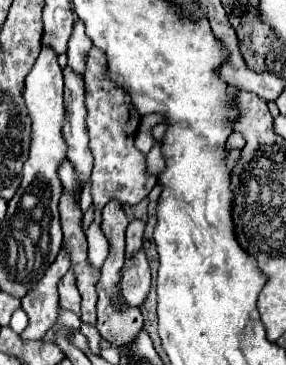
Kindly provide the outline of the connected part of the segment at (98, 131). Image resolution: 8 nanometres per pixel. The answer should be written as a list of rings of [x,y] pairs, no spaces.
[[[92,48],[86,58],[84,70],[84,88],[86,88],[86,130],[88,130],[88,148],[94,156],[92,170],[92,204],[94,204],[94,220],[88,228],[88,260],[94,268],[100,268],[108,256],[108,242],[104,240],[104,232],[100,228],[102,208],[110,200],[118,200],[122,206],[134,206],[148,196],[148,192],[156,186],[156,176],[146,172],[146,156],[134,148],[136,128],[140,126],[140,116],[130,108],[130,96],[114,86],[106,78],[106,58],[98,48]]]

